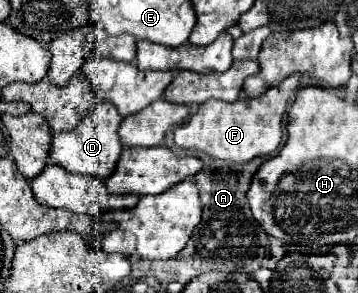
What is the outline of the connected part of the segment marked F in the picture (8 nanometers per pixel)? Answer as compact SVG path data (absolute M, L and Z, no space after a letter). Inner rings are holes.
M290 75L280 85L266 91L256 99L238 99L234 103L226 101L206 101L198 111L180 127L174 129L174 143L184 149L196 149L212 155L214 159L246 163L254 157L266 157L276 153L282 139L282 115L296 89L300 87L300 77Z

